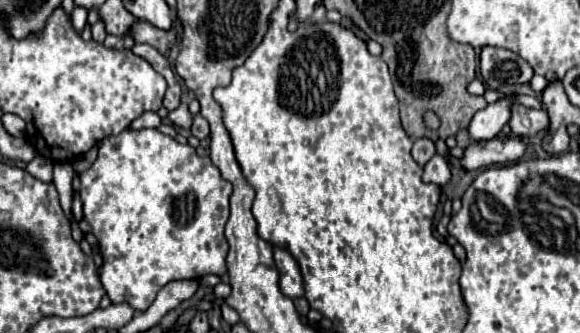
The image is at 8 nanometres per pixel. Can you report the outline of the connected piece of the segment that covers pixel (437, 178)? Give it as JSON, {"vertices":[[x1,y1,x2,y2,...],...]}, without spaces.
{"vertices":[[440,154,432,156,428,160,428,164,424,166,424,176,422,176,424,182,434,182,438,186,444,186,448,180,450,180,450,168,448,168,448,162,446,158,442,158]]}

